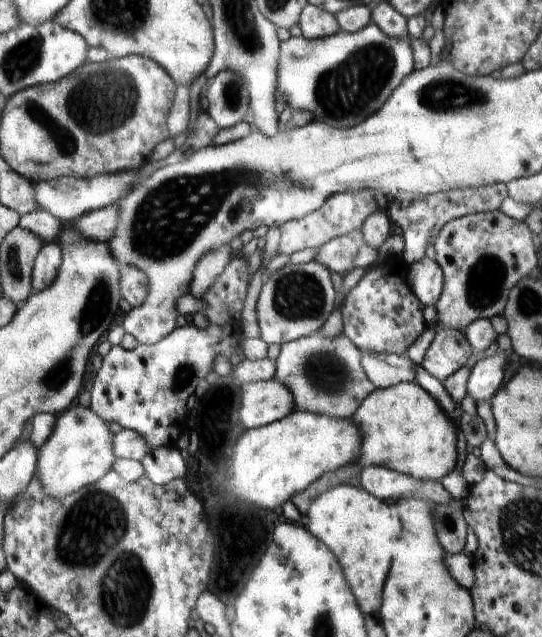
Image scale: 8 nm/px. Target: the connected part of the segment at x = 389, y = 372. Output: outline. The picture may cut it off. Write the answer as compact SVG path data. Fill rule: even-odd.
M361 352L361 366L367 378L379 390L385 390L397 384L415 384L415 364L409 360L409 356Z

